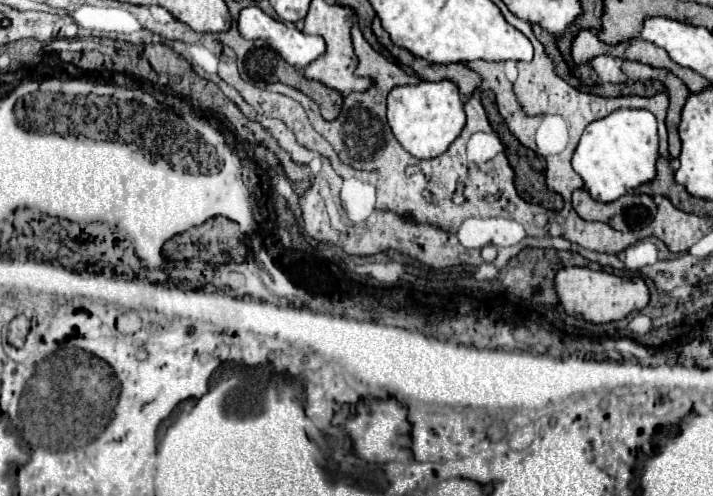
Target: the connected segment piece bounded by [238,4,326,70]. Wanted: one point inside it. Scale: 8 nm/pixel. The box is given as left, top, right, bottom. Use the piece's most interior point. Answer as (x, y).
(298, 49)

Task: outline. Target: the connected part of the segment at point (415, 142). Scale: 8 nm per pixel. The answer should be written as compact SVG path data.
M420 82L416 86L398 86L388 94L388 124L396 140L414 158L436 158L448 150L448 146L460 136L466 114L462 96L454 82Z

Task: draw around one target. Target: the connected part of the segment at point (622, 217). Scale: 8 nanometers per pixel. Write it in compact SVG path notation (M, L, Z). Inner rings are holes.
M576 190L572 194L572 206L582 220L596 220L612 226L620 232L640 230L652 222L656 216L656 204L650 196L624 196L616 202L596 202L586 190Z

